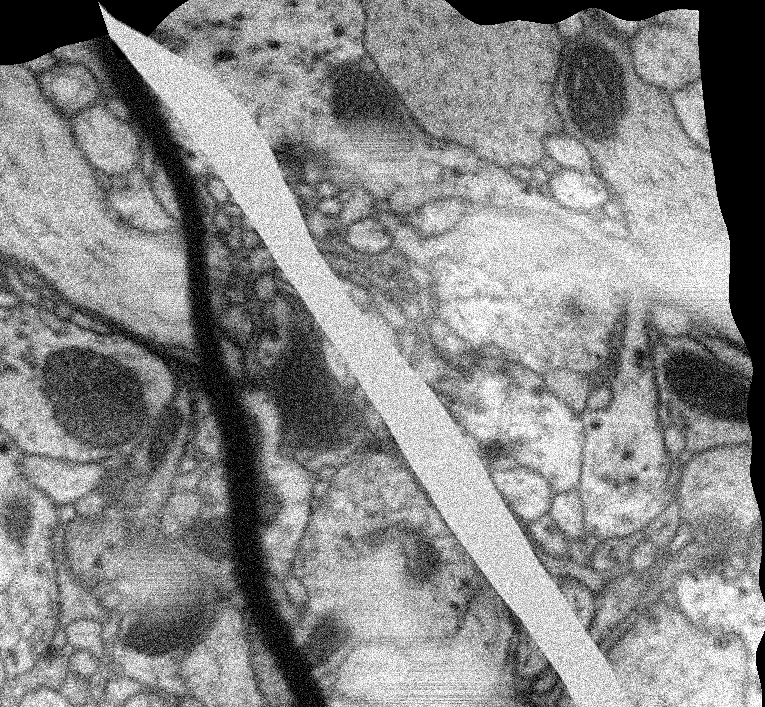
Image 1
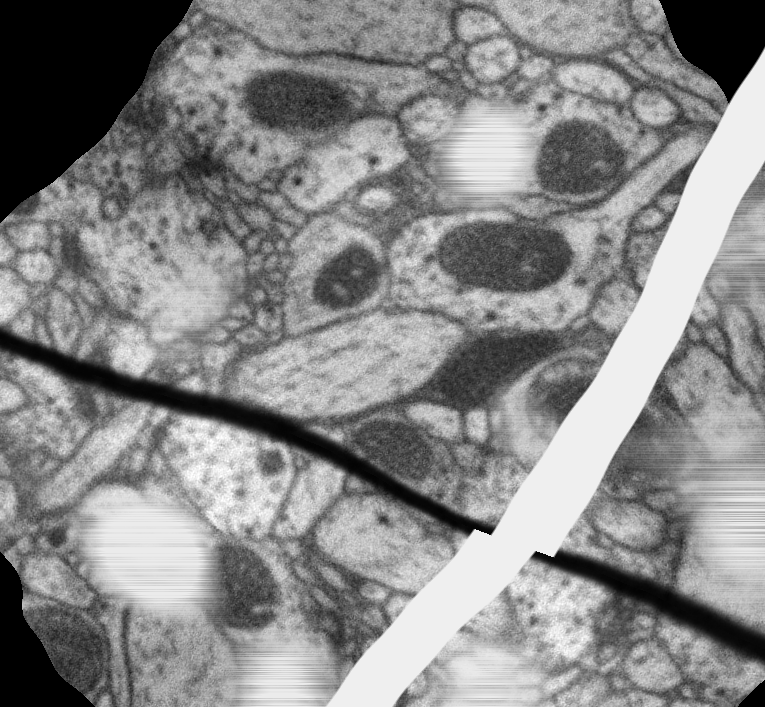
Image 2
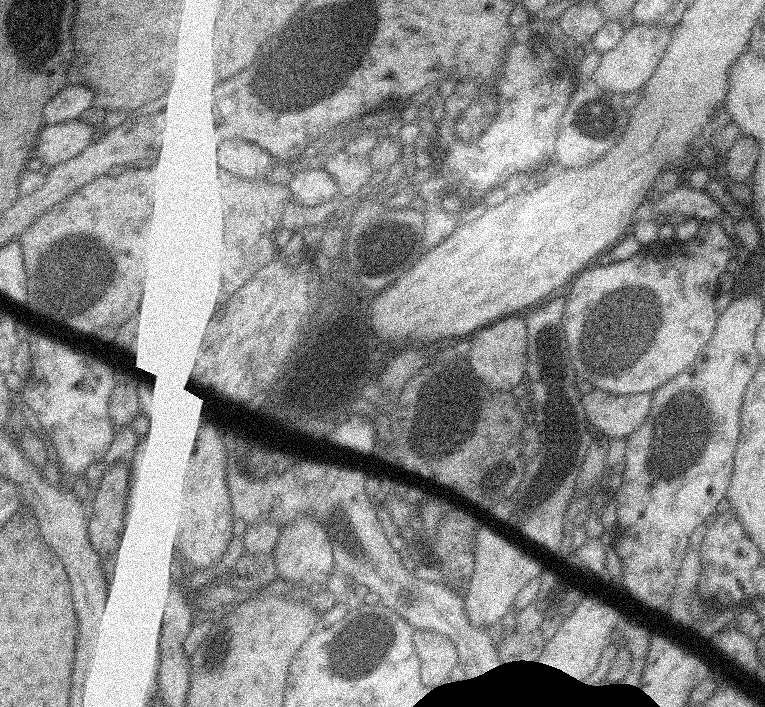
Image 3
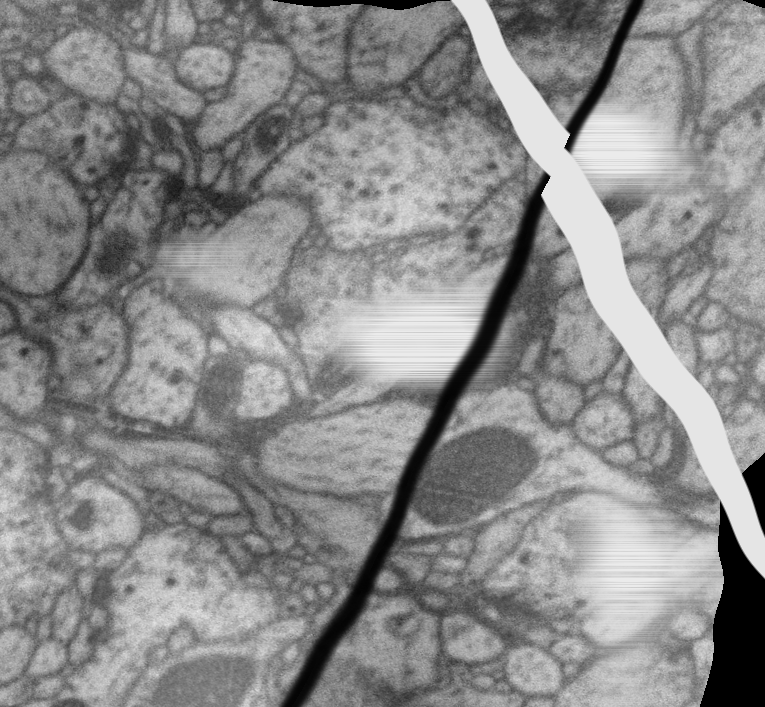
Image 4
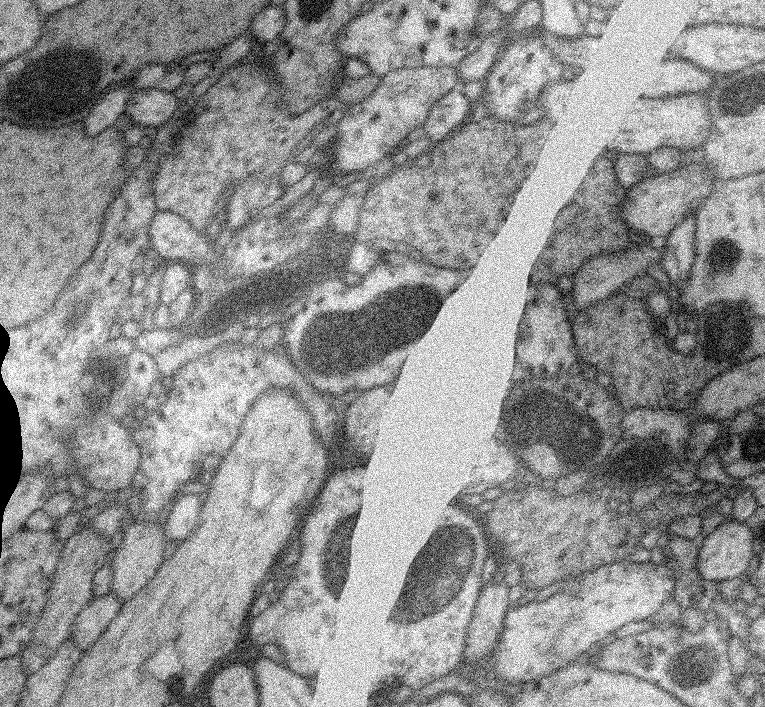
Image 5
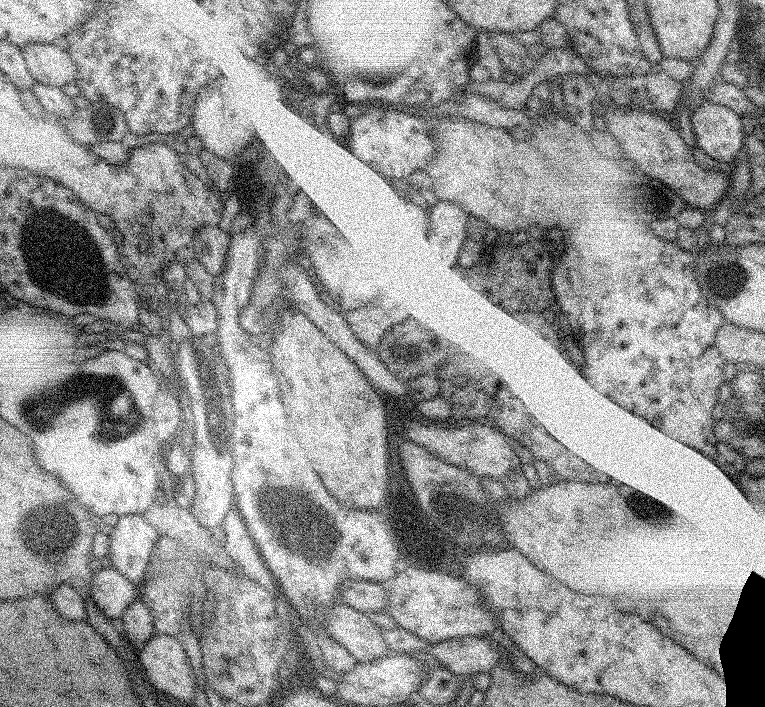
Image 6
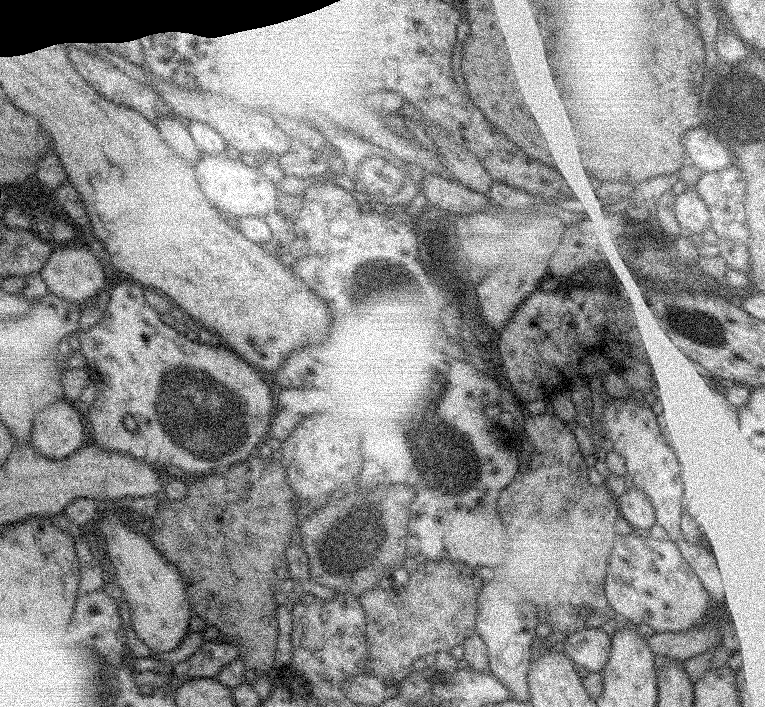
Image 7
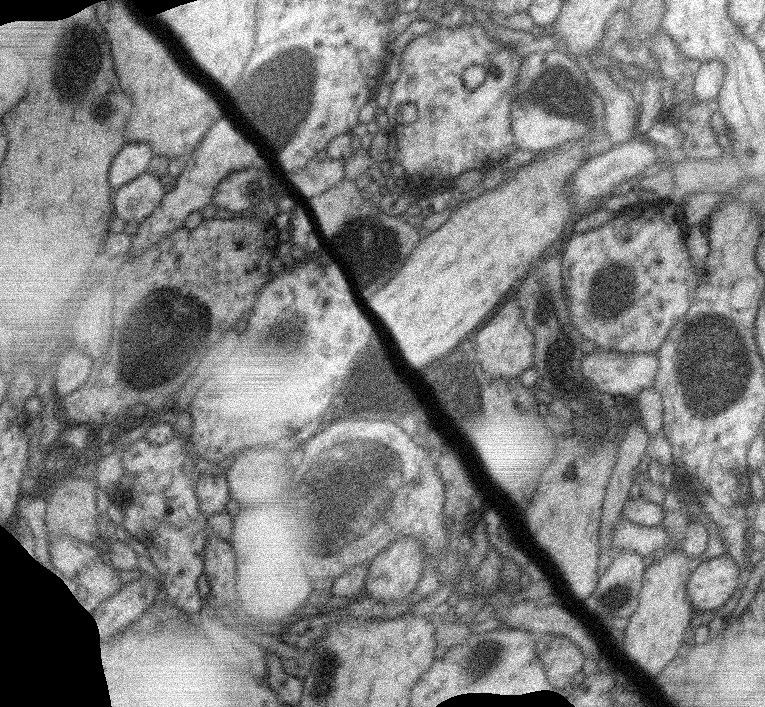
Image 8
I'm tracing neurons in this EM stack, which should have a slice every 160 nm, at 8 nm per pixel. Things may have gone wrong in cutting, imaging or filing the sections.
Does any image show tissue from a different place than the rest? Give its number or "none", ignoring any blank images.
none

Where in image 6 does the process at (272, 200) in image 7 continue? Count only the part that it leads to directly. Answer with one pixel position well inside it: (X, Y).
(48, 63)

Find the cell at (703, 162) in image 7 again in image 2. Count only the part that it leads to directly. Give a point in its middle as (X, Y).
(472, 25)

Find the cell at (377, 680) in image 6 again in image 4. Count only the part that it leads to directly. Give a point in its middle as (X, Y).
(644, 391)

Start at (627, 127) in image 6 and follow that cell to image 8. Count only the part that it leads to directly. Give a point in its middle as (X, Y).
(653, 636)

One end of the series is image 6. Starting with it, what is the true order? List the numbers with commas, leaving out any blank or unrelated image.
6, 4, 2, 8, 3, 1, 5, 7

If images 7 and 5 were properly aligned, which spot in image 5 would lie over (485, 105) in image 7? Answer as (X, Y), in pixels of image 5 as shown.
(58, 302)

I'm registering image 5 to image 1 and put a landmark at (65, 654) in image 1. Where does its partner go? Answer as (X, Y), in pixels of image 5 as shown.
(666, 545)

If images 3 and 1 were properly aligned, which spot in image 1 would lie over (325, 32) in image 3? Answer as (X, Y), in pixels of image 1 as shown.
(359, 84)

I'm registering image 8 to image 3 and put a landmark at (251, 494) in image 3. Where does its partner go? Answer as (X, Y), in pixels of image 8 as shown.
(325, 565)

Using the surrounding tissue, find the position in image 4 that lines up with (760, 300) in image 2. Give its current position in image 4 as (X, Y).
(704, 363)

